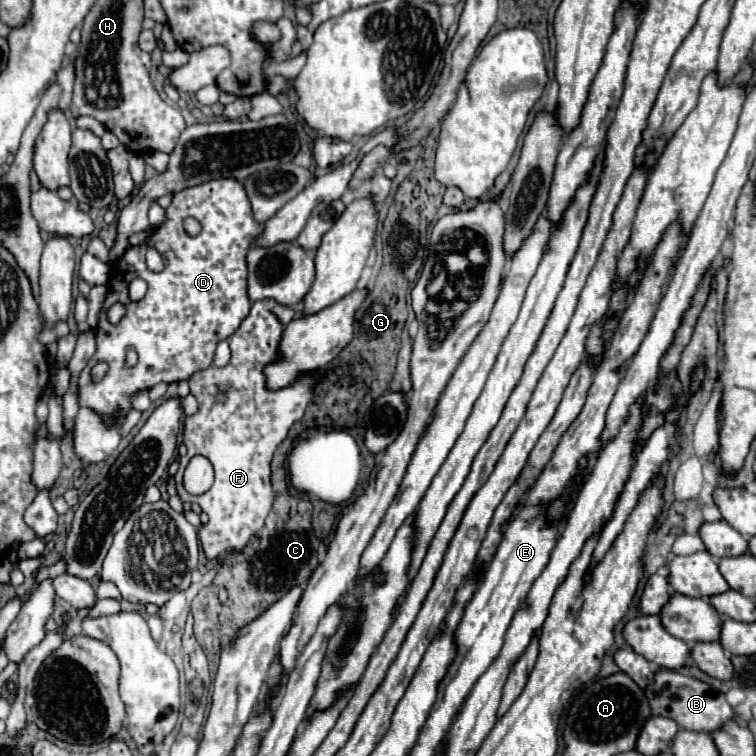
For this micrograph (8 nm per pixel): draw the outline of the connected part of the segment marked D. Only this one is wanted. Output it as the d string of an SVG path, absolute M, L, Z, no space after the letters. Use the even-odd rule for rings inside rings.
M229 177L229 179L213 179L189 189L183 189L173 195L171 205L165 211L165 221L153 229L147 243L129 247L117 261L111 263L109 273L109 291L107 299L103 303L103 309L99 313L99 325L97 325L97 351L89 359L89 365L79 373L77 379L77 395L79 405L95 411L107 427L115 427L121 417L125 417L133 405L135 393L149 391L157 383L177 383L183 379L189 379L195 371L207 369L213 363L213 353L219 341L233 335L233 331L241 325L241 321L249 315L251 301L247 297L247 251L251 245L255 245L257 237L261 235L263 225L257 223L253 217L253 209L249 205L249 195L245 193L245 187L241 181ZM185 217L195 217L201 223L199 235L189 235L183 227ZM149 247L155 247L165 263L165 269L161 273L153 273L145 265L145 253ZM141 277L147 281L149 289L141 301L129 301L129 283L131 279ZM123 301L127 305L127 315L121 319L119 325L111 325L107 321L107 309L115 303ZM125 347L135 347L139 353L139 363L131 369L123 367L125 361ZM97 361L109 363L109 373L105 379L91 383L89 371Z

